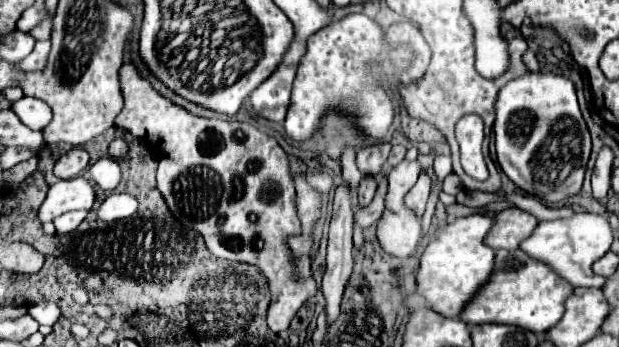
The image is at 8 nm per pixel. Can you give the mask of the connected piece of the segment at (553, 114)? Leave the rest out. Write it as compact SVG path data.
M527 73L507 83L499 91L493 129L497 163L517 187L545 203L561 203L579 195L591 155L591 137L577 105L575 87L567 77Z

